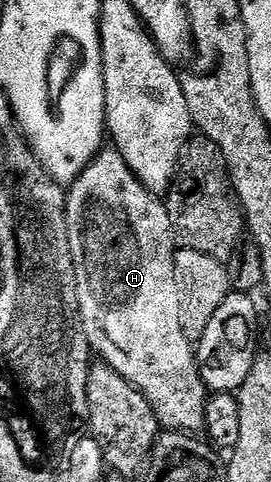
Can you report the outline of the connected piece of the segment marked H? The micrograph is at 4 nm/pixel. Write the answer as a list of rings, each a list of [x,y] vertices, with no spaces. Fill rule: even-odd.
[[[115,146],[105,147],[95,156],[82,170],[82,174],[67,189],[66,192],[66,225],[68,224],[68,248],[72,251],[72,268],[76,271],[76,300],[80,303],[80,320],[84,323],[84,336],[89,349],[101,361],[108,363],[115,372],[122,374],[126,382],[135,386],[141,394],[150,402],[150,406],[156,411],[156,416],[160,419],[161,425],[168,430],[181,430],[185,428],[188,432],[201,431],[204,428],[204,411],[208,405],[209,390],[204,384],[204,378],[200,373],[200,362],[197,349],[188,341],[188,336],[184,333],[184,300],[180,297],[180,280],[176,267],[176,253],[178,243],[172,237],[174,232],[174,220],[170,217],[170,209],[157,193],[151,192],[145,184],[140,181],[126,164],[126,158]]]

